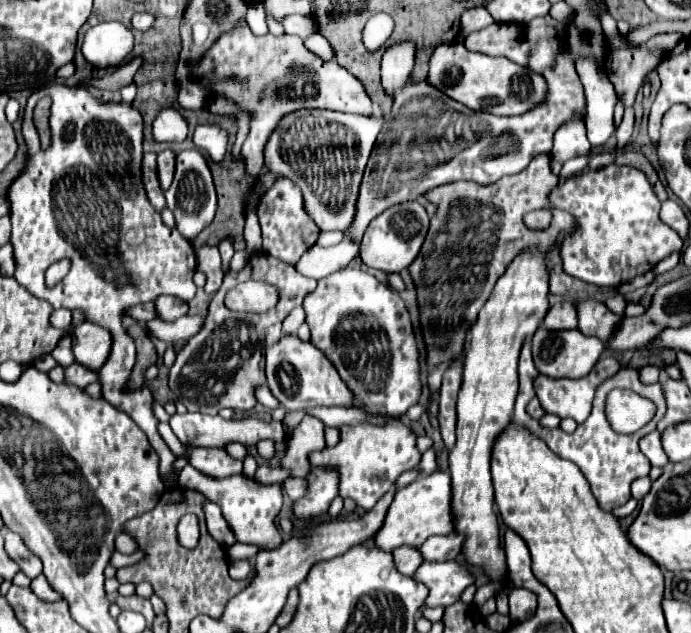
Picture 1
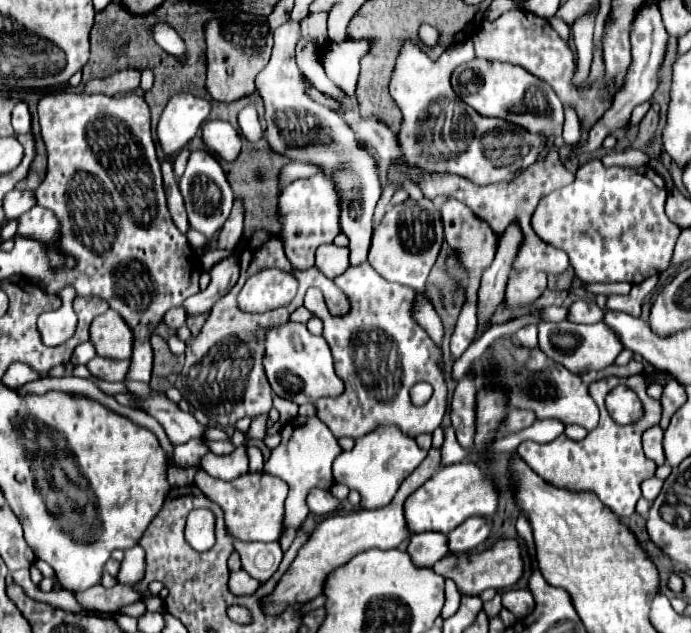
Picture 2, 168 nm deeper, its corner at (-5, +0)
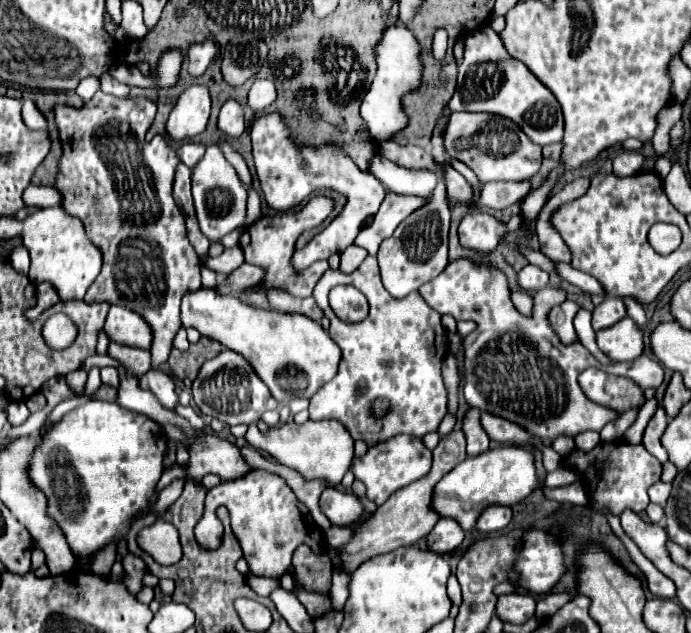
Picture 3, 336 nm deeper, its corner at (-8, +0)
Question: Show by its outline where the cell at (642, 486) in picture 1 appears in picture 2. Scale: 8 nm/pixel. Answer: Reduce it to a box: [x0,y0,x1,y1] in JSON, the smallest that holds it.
[641,477,663,501]

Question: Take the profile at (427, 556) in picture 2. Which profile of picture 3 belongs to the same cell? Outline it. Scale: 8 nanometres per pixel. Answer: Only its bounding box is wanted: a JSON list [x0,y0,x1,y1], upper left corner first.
[426,519,464,553]

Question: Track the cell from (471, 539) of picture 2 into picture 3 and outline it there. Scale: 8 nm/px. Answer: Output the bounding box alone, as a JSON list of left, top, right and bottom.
[476,505,512,533]

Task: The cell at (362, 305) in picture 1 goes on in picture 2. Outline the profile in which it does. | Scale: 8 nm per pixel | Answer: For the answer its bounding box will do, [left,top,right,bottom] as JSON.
[305,261,447,437]

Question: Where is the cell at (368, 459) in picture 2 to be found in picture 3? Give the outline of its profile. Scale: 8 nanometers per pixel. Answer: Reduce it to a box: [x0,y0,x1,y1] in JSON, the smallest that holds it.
[352,435,432,505]

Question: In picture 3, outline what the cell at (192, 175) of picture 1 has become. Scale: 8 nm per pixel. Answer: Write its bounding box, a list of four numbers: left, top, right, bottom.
[192,147,246,243]

